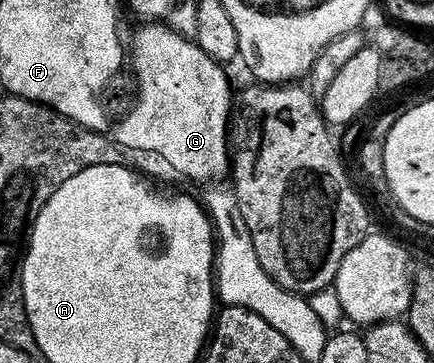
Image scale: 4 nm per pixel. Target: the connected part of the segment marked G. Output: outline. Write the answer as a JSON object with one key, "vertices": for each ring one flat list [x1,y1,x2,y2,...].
{"vertices":[[158,22,140,23,140,28,132,34,131,40,129,36,129,64,135,67,135,80,139,83,139,93,135,96,135,105,127,112,127,117,116,126,115,132,113,128,113,139,120,148,126,150,149,150,153,154,161,154,161,158,165,158,169,162,169,166,173,166,175,172,180,176,188,176,191,180,211,180,207,182,219,182,222,176,228,175,229,169,233,163,232,157,229,155,229,121,233,115,233,92,231,96,231,84,227,81,228,69,220,64,218,60,209,58,209,54,205,54,205,50,201,50,201,46,196,44,194,39,183,36,180,32,174,32,167,24]]}

